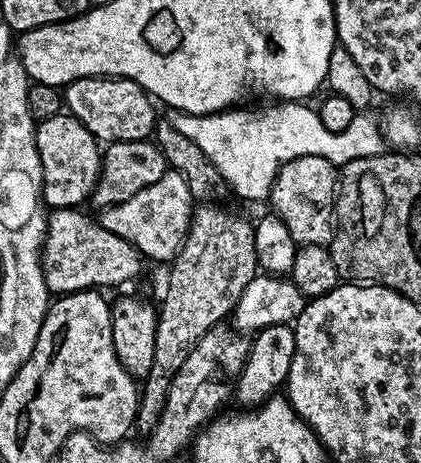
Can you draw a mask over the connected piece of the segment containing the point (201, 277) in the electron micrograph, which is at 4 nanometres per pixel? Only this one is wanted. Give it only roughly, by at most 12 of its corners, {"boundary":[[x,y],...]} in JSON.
{"boundary":[[200,205],[158,303],[135,430],[258,273],[253,220]]}

